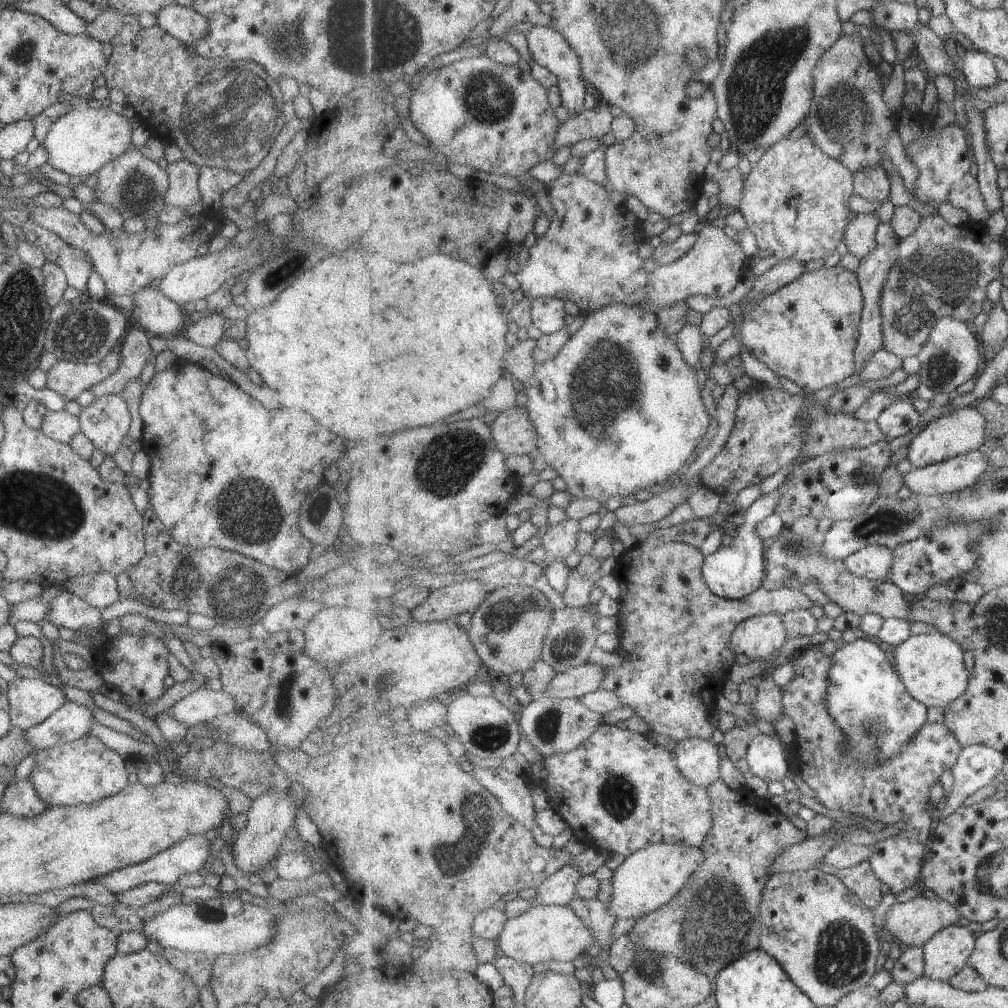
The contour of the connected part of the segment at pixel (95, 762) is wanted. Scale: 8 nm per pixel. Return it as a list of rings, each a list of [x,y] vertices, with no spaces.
[[[85,734],[74,741],[35,750],[32,772],[28,778],[45,806],[91,804],[113,796],[127,783],[125,759],[107,749],[97,737]]]

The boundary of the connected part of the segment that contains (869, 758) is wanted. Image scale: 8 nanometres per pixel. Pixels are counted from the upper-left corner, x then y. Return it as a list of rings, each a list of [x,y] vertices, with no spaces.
[[[865,637],[845,643],[832,657],[834,664],[830,668],[830,686],[826,702],[834,721],[847,734],[849,744],[846,754],[854,755],[867,767],[883,765],[885,761],[897,756],[922,730],[922,726],[928,721],[929,707],[909,694],[910,690],[905,688],[906,684],[899,678],[900,674],[895,672],[885,652],[873,642],[873,638]]]

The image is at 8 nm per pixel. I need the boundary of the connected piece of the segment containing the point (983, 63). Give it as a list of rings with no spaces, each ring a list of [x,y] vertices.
[[[983,51],[965,53],[962,58],[962,73],[973,89],[990,89],[1000,81],[993,60]]]

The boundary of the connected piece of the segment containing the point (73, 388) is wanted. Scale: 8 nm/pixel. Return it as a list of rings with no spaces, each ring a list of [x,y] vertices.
[[[118,346],[109,351],[98,363],[76,363],[73,361],[56,360],[55,364],[46,370],[45,389],[53,391],[65,401],[71,401],[92,384],[105,378],[120,359]]]

